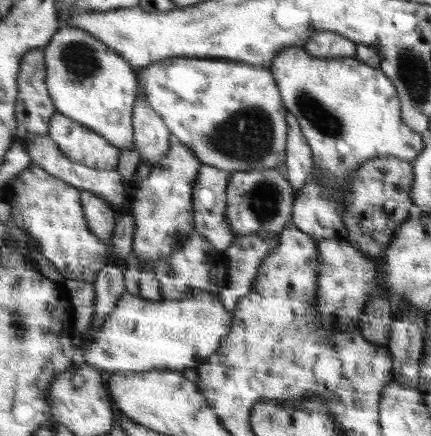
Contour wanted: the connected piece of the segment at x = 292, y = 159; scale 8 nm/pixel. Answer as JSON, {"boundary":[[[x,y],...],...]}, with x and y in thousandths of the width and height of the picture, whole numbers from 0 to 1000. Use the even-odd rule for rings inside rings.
{"boundary":[[[673,266],[668,284],[673,287],[673,307],[668,310],[668,342],[664,342],[668,385],[664,401],[691,447],[705,417],[726,392],[729,369],[722,337],[712,328],[689,273]]]}

